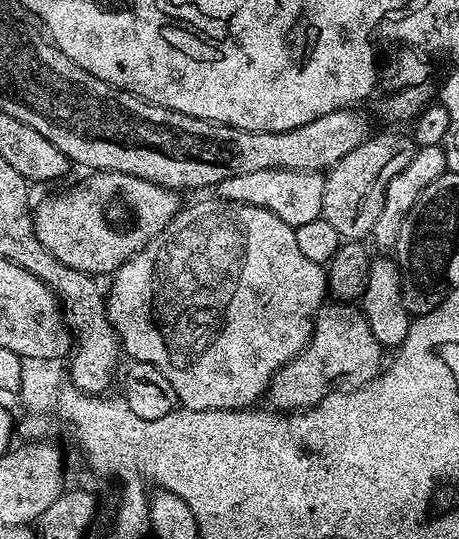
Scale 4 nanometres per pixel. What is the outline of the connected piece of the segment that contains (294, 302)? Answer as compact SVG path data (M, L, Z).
M198 201L195 205L183 208L175 215L173 221L167 225L156 239L144 246L141 251L130 260L125 261L112 275L114 281L108 285L105 294L106 314L110 320L110 326L118 334L121 348L134 361L152 363L164 375L168 375L168 383L176 390L178 404L183 409L192 411L208 411L209 409L245 409L253 406L258 396L265 394L270 388L270 380L280 371L280 367L287 365L307 343L310 342L310 334L314 332L314 322L327 300L328 288L326 285L326 271L323 266L312 263L300 252L296 244L295 226L284 223L280 215L272 215L264 207L245 205L235 201Z

